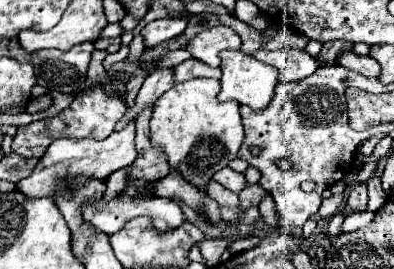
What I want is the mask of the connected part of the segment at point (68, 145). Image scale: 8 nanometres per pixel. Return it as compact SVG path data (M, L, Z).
M134 119L126 123L124 129L114 131L112 135L108 135L106 139L98 141L98 139L56 139L46 153L42 155L40 163L36 165L34 173L26 179L22 179L16 187L18 191L26 193L28 197L50 197L54 195L54 189L58 183L70 183L76 175L86 175L86 177L94 177L94 179L108 179L114 171L128 167L136 161L138 151L134 145Z

